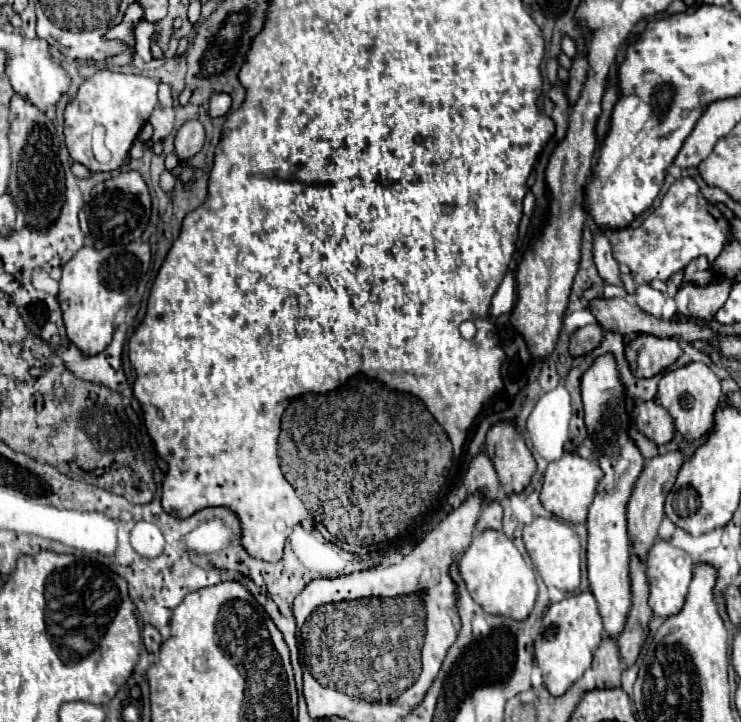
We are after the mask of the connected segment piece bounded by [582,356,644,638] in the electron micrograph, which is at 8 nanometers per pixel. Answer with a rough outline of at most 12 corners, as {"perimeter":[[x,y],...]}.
{"perimeter":[[612,356],[582,378],[604,478],[588,512],[588,580],[604,632],[624,630],[626,504],[644,456]]}

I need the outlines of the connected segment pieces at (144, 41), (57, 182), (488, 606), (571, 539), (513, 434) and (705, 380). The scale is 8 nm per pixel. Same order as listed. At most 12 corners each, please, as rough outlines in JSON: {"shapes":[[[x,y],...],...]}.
{"shapes":[[[141,20],[135,28],[136,55],[145,62],[154,25]],[[12,98],[8,194],[46,230],[66,200],[56,128]],[[502,532],[476,534],[458,568],[486,614],[526,620],[536,574]],[[534,518],[524,544],[548,588],[580,586],[580,538],[558,518]],[[512,422],[488,430],[486,454],[506,496],[530,484],[536,462]],[[704,362],[670,370],[658,402],[688,442],[712,428],[720,380]]]}

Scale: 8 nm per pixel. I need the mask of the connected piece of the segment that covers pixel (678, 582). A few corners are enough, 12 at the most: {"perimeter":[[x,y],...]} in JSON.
{"perimeter":[[668,542],[648,550],[654,616],[684,606],[692,580],[688,552]]}

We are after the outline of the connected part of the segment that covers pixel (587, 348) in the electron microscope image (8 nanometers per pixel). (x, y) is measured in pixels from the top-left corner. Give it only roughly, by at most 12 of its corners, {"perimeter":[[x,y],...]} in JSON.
{"perimeter":[[600,324],[578,328],[570,338],[572,356],[590,354],[602,342]]}

